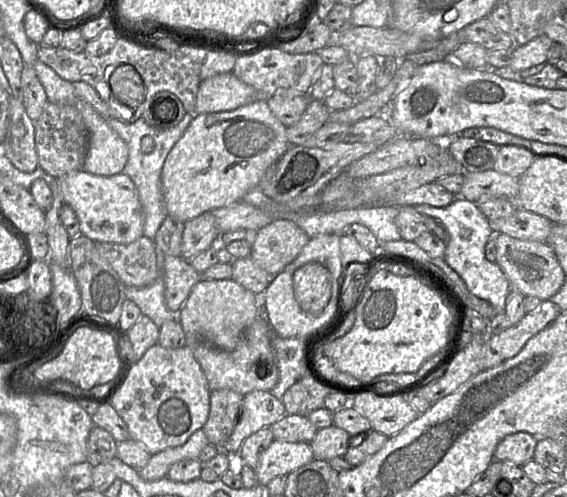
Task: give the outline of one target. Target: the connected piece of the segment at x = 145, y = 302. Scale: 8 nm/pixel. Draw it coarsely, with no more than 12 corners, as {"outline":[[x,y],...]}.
{"outline":[[157,250],[159,276],[145,287],[126,286],[126,299],[157,326],[178,320],[164,298],[165,255]]}

